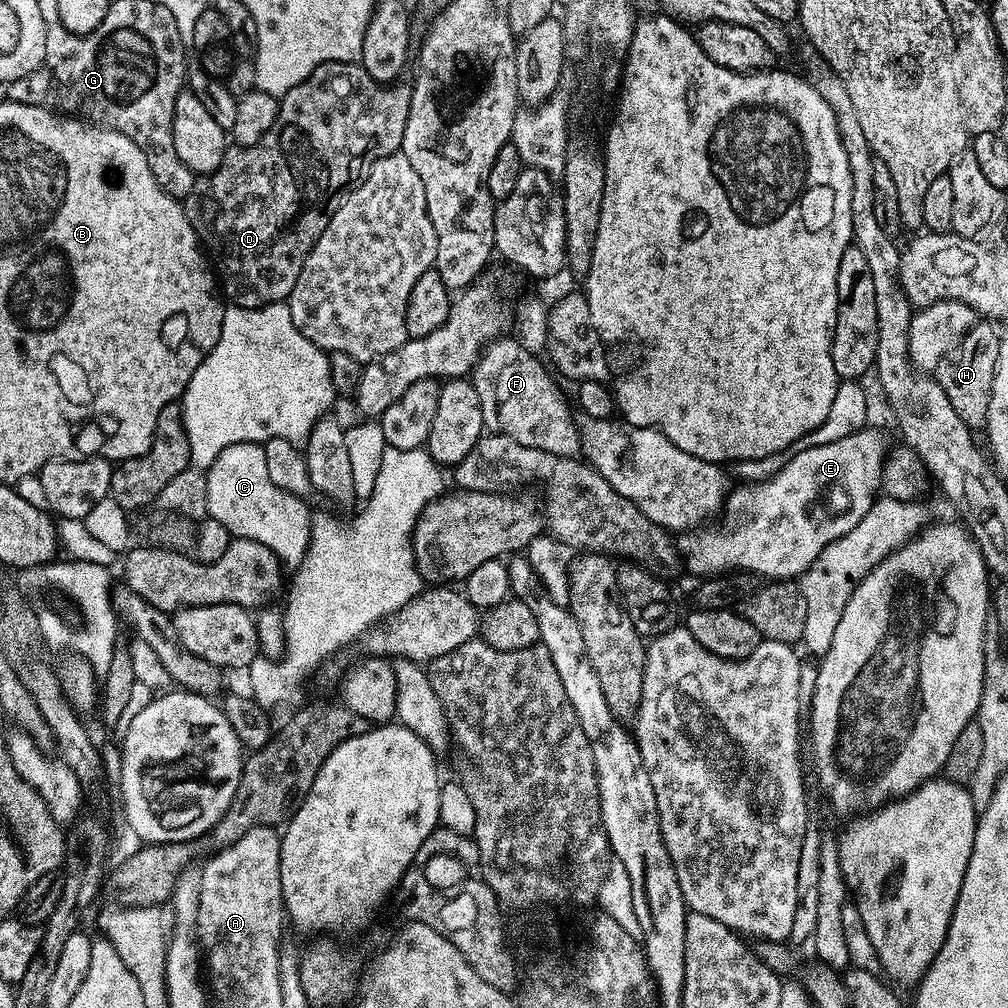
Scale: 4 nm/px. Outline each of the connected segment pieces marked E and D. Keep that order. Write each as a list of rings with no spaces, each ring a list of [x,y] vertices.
[[[865,426],[860,431],[850,434],[846,438],[838,438],[838,442],[826,442],[822,446],[810,446],[809,448],[801,447],[799,450],[796,450],[800,452],[793,451],[785,459],[784,465],[777,472],[773,473],[772,476],[768,477],[768,479],[758,480],[749,483],[747,486],[740,486],[744,488],[733,487],[729,491],[722,509],[722,517],[724,516],[722,524],[716,524],[713,528],[697,526],[687,532],[679,533],[675,545],[676,551],[680,554],[683,567],[685,569],[688,567],[694,575],[700,576],[696,578],[712,578],[717,574],[727,573],[729,570],[750,572],[757,578],[765,576],[763,579],[768,582],[773,580],[796,580],[803,576],[806,569],[814,562],[814,558],[818,558],[818,554],[822,554],[822,550],[826,550],[826,546],[830,546],[830,542],[842,538],[842,534],[850,534],[850,530],[854,530],[854,526],[858,526],[858,522],[862,522],[862,518],[866,518],[870,506],[876,503],[878,499],[878,493],[881,491],[880,474],[884,471],[886,448],[884,452],[883,434],[878,429],[872,427]]]
[[[326,62],[322,66],[315,68],[305,80],[298,82],[298,86],[294,86],[287,94],[279,97],[280,109],[278,110],[278,118],[274,122],[274,126],[270,126],[270,130],[266,130],[266,134],[257,144],[229,146],[224,152],[224,157],[218,166],[218,170],[201,175],[197,179],[194,190],[190,190],[190,194],[184,197],[182,201],[184,213],[186,218],[190,218],[190,226],[194,226],[196,237],[200,239],[201,245],[206,249],[207,255],[214,265],[214,272],[218,277],[218,284],[222,289],[223,295],[235,307],[261,308],[267,304],[279,304],[287,301],[288,296],[294,290],[294,282],[298,282],[298,274],[302,270],[302,266],[306,262],[314,242],[318,242],[322,230],[326,230],[328,219],[332,217],[332,207],[337,197],[345,190],[351,189],[357,182],[363,180],[374,166],[374,162],[401,151],[404,135],[406,134],[406,118],[410,114],[411,97],[412,89],[407,83],[379,84],[377,80],[370,78],[370,74],[364,69],[363,64],[359,62],[350,64],[346,62]]]

